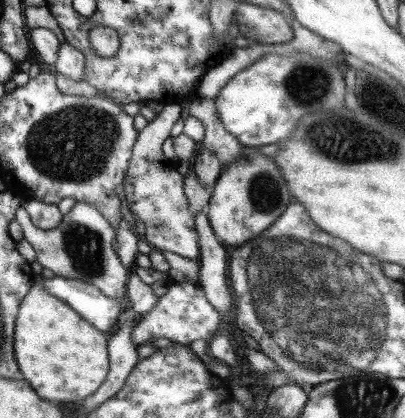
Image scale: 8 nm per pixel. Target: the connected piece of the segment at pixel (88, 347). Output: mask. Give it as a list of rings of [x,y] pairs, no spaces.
[[[37,275],[30,291],[27,293],[21,305],[21,313],[17,313],[17,365],[21,365],[21,375],[37,393],[41,393],[41,399],[59,399],[59,401],[81,401],[87,395],[91,395],[105,379],[107,375],[107,353],[105,343],[107,335],[93,329],[87,321],[77,317],[73,309],[69,309],[62,301],[51,297],[40,284]]]

